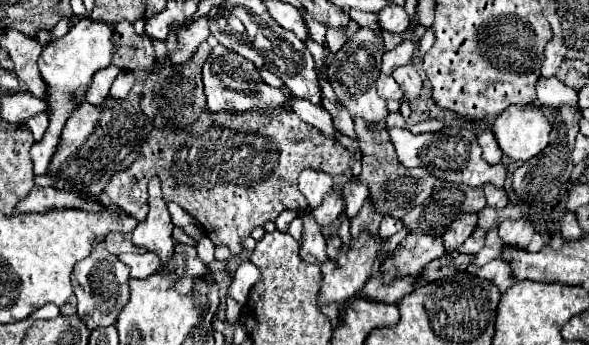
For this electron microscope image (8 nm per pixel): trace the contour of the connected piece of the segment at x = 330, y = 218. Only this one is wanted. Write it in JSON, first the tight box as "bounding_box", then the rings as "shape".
{"bounding_box":[313,191,345,227],"shape":[[[331,191],[323,197],[323,203],[317,209],[313,209],[313,217],[323,227],[331,225],[343,211],[345,211],[345,199],[339,193]]]}

